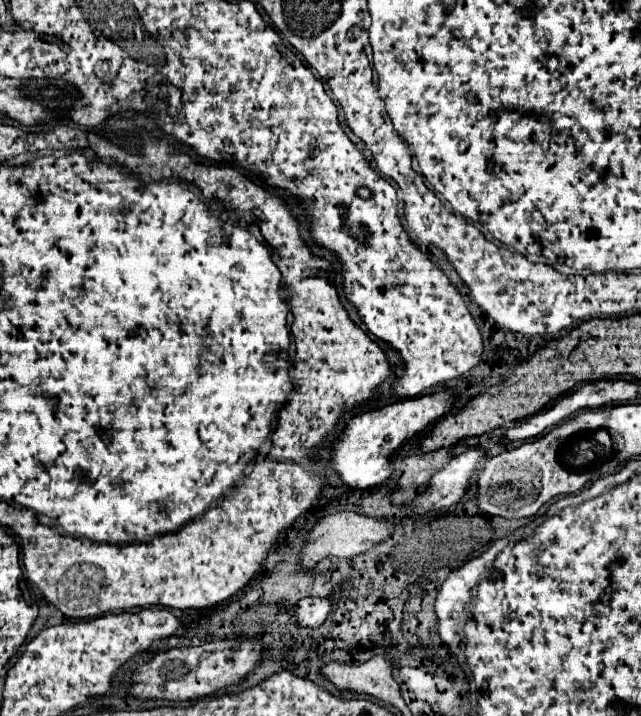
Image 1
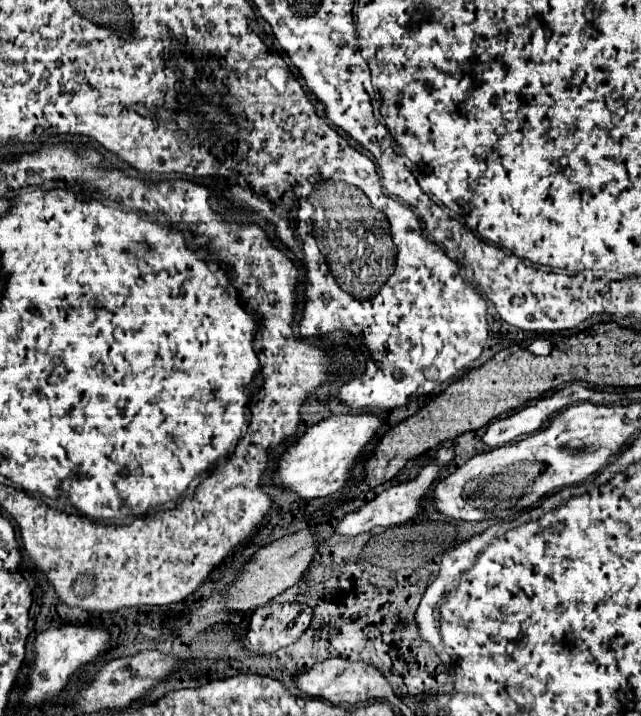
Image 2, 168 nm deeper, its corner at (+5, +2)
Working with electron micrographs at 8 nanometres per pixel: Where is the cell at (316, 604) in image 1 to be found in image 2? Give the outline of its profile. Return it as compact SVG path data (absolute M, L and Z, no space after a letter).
M284 603L284 605L264 605L258 607L252 615L250 615L250 625L246 635L242 637L242 645L244 649L256 653L256 655L270 655L276 653L280 647L286 647L294 641L298 641L298 637L308 629L312 621L312 609L308 605L298 605L298 603Z

